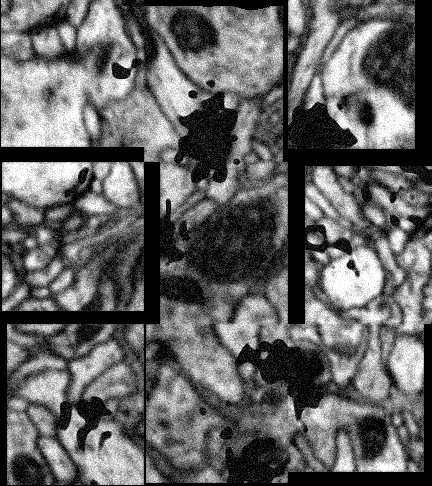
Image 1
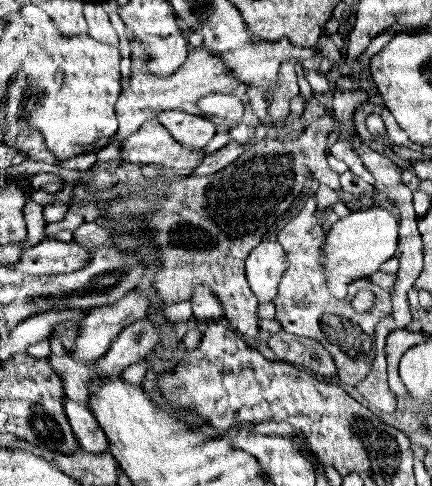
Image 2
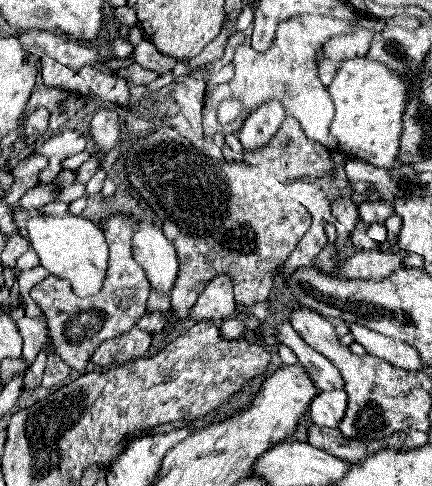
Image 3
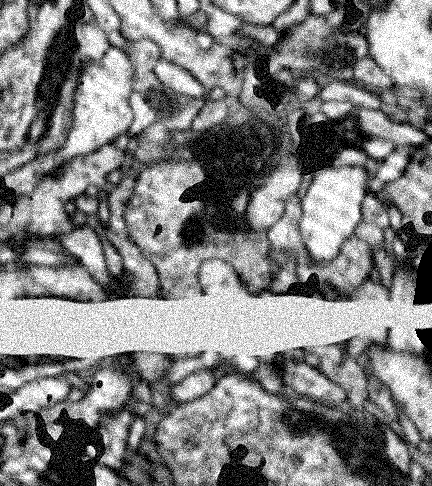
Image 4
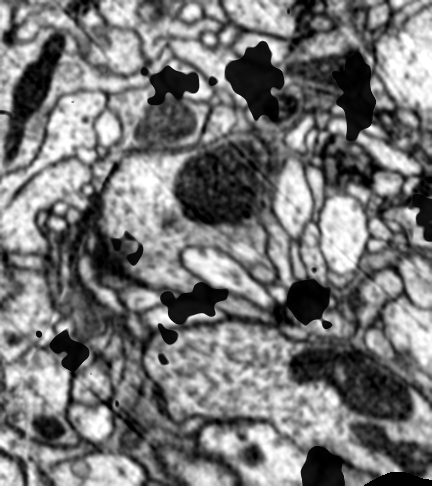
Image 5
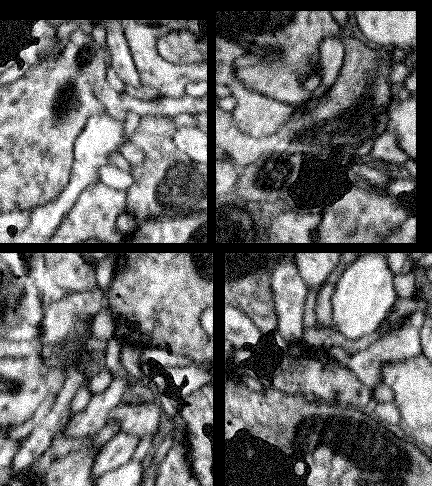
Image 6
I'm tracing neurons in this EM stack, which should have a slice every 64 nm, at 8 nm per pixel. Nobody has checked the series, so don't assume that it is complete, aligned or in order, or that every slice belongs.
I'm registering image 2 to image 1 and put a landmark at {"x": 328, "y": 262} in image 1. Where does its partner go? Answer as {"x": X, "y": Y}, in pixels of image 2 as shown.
{"x": 344, "y": 216}

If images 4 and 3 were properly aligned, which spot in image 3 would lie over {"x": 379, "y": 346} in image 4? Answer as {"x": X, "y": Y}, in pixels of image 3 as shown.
{"x": 30, "y": 341}

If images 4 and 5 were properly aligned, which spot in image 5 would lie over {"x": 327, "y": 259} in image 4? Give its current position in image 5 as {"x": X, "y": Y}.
{"x": 350, "y": 272}

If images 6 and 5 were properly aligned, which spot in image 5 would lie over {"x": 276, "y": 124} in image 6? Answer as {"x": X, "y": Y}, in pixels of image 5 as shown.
{"x": 276, "y": 59}

